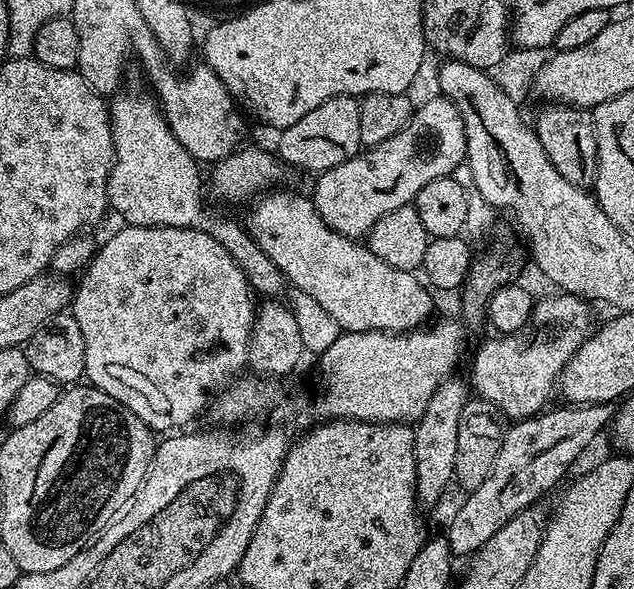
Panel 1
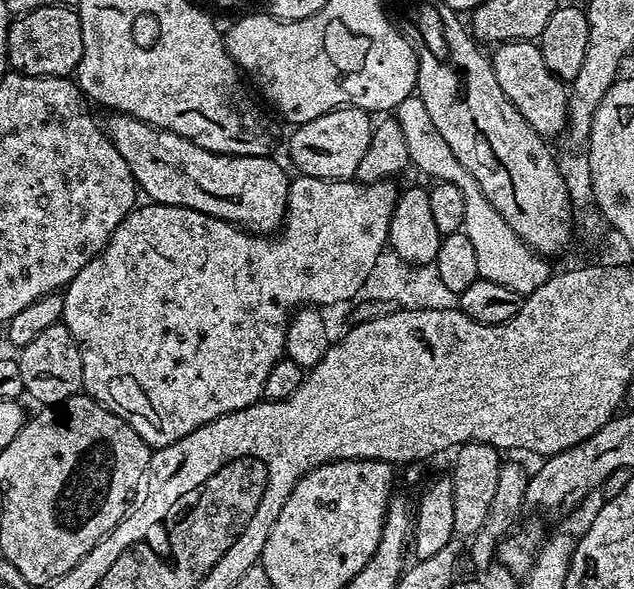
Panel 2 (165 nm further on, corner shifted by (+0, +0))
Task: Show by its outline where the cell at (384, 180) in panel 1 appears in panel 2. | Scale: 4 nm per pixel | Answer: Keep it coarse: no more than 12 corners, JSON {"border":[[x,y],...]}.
{"border":[[392,180],[279,234],[141,203],[63,289],[83,391],[153,449],[357,299]]}

